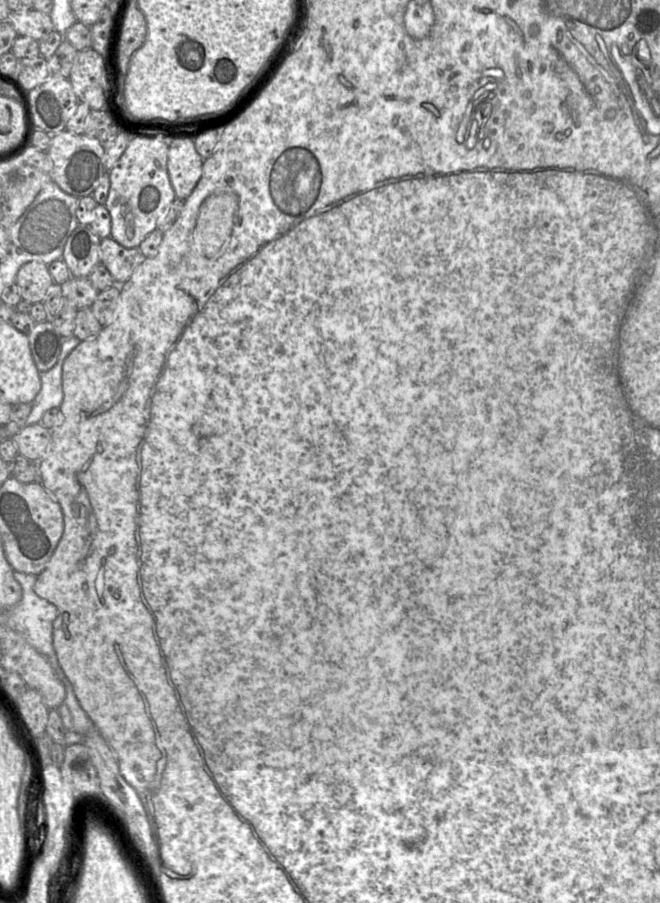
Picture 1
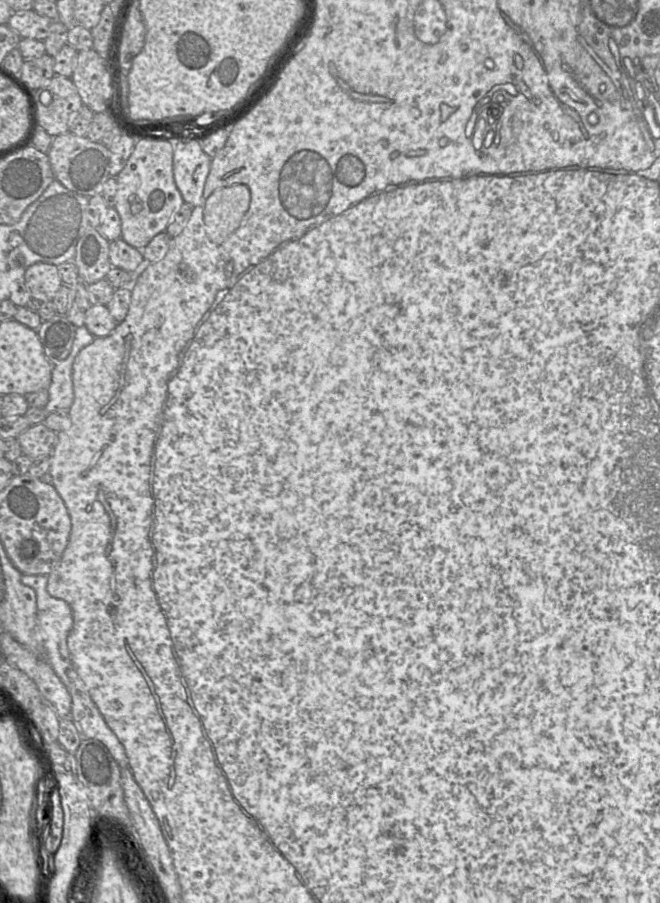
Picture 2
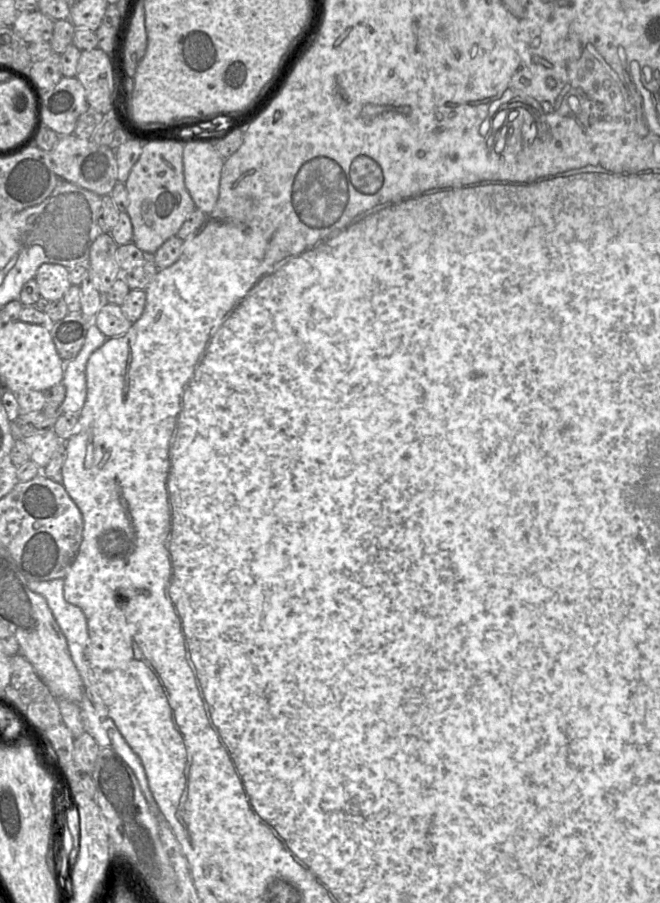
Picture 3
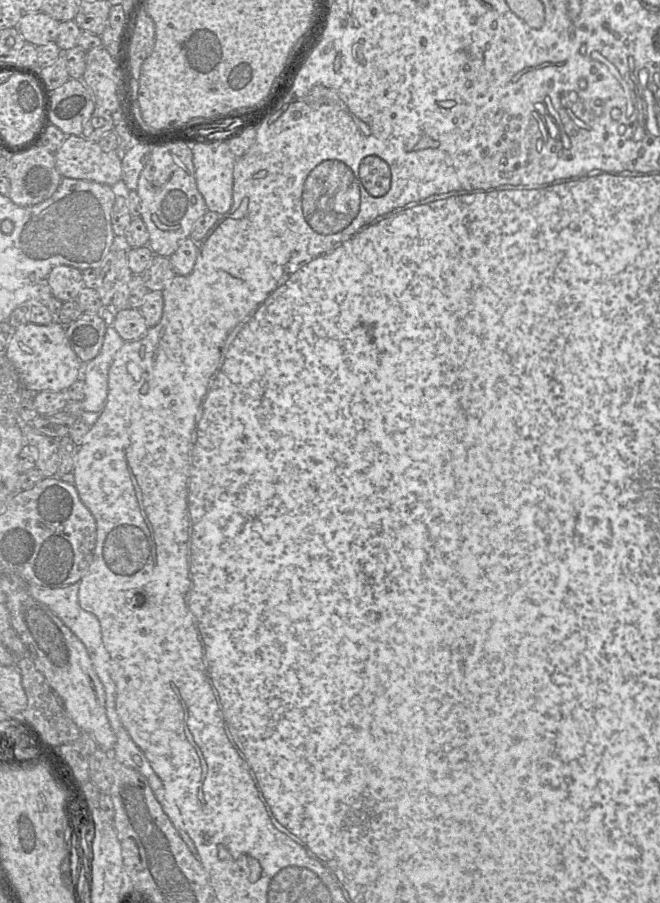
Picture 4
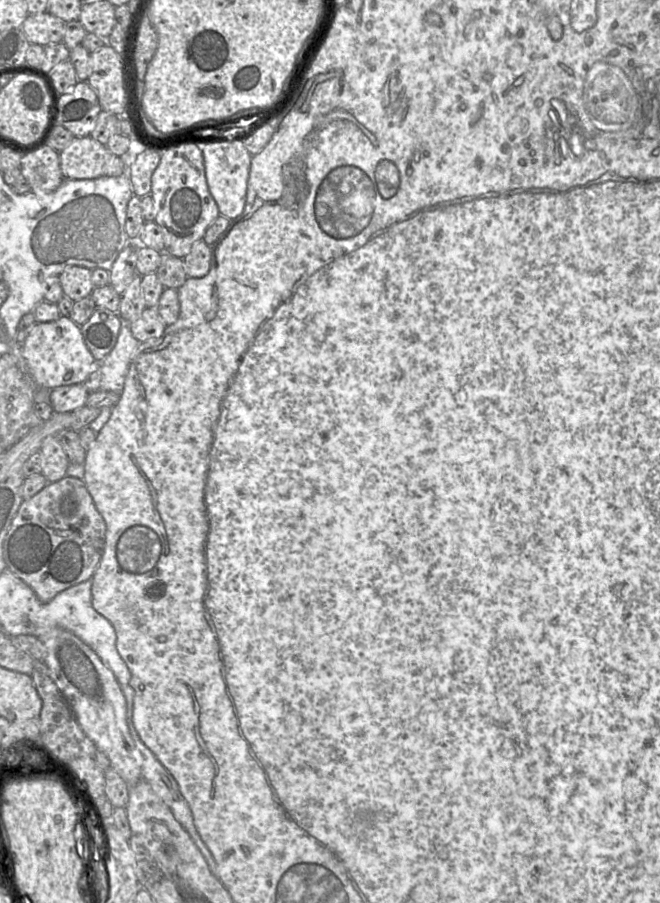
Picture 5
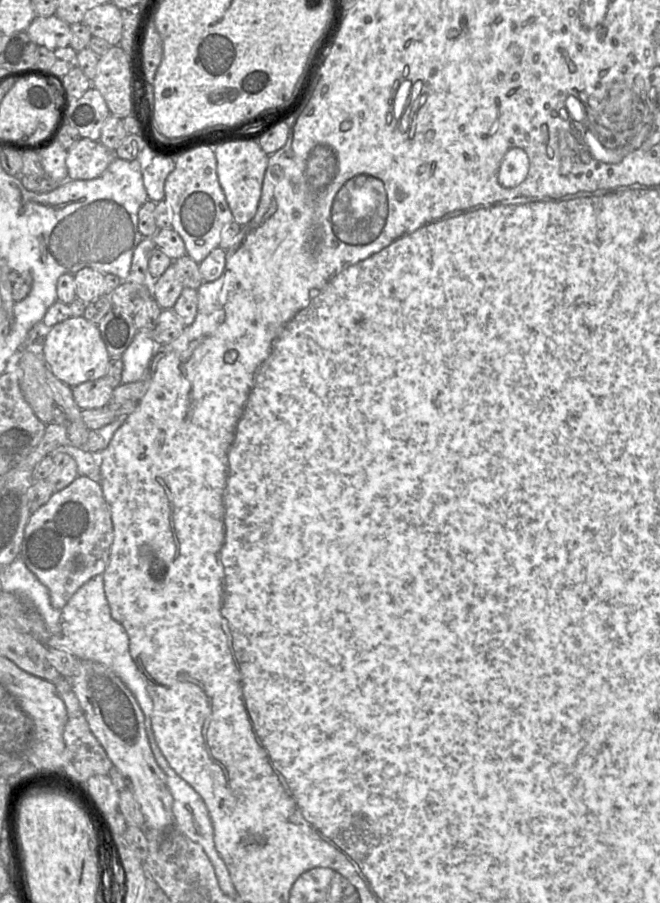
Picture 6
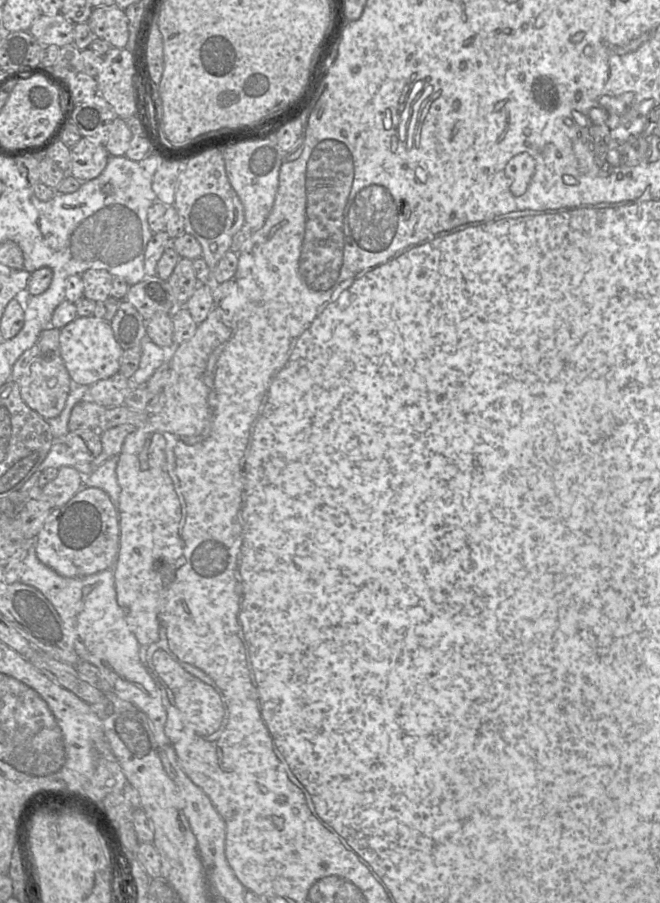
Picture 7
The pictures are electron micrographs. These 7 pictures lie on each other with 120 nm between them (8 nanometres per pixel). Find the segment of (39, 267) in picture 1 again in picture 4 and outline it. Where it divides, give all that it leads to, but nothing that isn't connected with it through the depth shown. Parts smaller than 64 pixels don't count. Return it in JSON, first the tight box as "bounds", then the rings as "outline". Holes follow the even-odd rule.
{"bounds":[46,265,85,302],"outline":[[[67,265],[54,267],[46,278],[54,298],[65,302],[76,300],[85,287],[81,270]]]}

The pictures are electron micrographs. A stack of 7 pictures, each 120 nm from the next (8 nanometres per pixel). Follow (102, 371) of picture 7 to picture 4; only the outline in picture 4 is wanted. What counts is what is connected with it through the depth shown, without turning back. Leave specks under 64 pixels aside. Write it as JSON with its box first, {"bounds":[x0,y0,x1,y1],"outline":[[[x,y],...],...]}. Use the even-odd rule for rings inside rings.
{"bounds":[4,321,85,392],"outline":[[[59,321],[48,325],[28,323],[17,327],[4,351],[4,356],[16,370],[23,387],[31,392],[62,392],[81,377],[85,365],[70,347],[65,336],[64,325]]]}

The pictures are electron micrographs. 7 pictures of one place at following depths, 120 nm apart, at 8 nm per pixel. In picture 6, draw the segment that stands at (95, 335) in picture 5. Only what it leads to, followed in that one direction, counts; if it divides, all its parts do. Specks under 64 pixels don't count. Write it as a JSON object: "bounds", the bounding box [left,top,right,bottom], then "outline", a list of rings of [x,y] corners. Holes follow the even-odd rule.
{"bounds":[97,309,138,358],"outline":[[[111,309],[97,324],[101,338],[112,358],[122,358],[138,329],[133,316],[122,309]]]}

